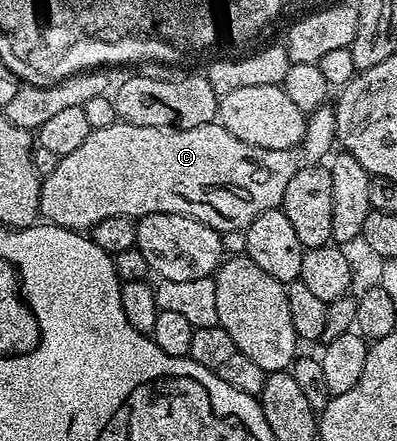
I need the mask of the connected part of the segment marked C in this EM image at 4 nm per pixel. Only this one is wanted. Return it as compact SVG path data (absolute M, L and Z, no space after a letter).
M331 106L318 108L316 112L307 116L307 129L303 135L303 141L297 147L289 150L265 150L261 146L241 142L241 138L229 134L229 130L225 130L223 125L218 122L197 126L196 128L154 128L153 126L133 126L132 124L117 122L108 128L94 129L89 134L89 138L85 138L85 142L81 142L81 146L77 146L77 150L73 150L73 154L65 154L59 158L57 170L53 170L53 174L42 177L39 185L39 214L48 224L56 224L62 228L74 228L76 230L90 230L97 222L114 216L134 216L138 218L158 212L164 212L165 214L180 212L189 218L197 218L197 222L205 222L205 226L215 229L220 234L239 229L245 230L253 222L253 218L257 218L257 214L265 214L265 210L282 205L285 186L289 186L290 180L293 178L293 174L297 174L297 170L301 170L310 164L326 161L332 155L336 144L335 109Z

